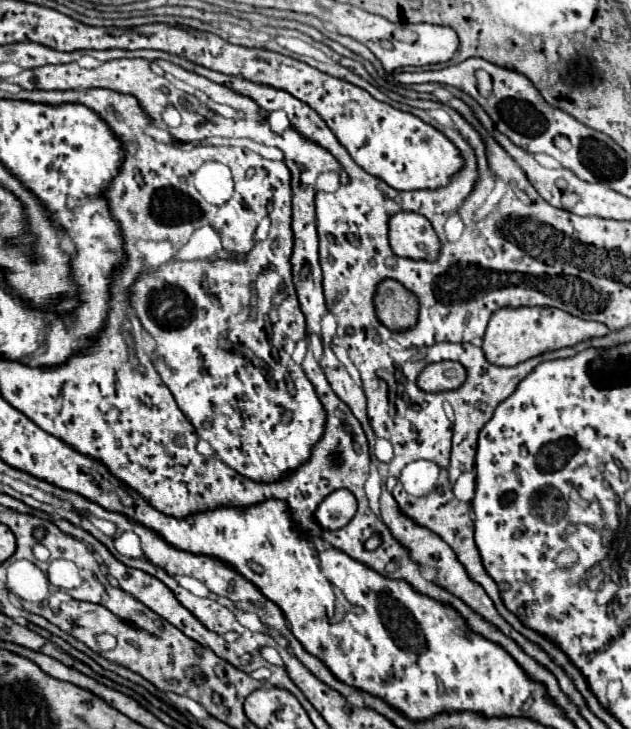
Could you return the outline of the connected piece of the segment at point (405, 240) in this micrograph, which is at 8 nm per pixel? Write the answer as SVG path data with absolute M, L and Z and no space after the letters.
M399 211L389 217L389 245L399 257L433 261L439 255L439 239L419 213Z

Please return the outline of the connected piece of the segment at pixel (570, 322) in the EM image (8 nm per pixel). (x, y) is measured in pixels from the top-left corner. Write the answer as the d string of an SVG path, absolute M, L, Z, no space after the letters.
M503 307L493 313L487 325L487 331L483 337L483 351L493 365L511 367L535 355L541 355L545 351L573 347L579 341L585 341L591 337L603 337L607 333L609 333L607 325L599 321L579 319L555 307Z

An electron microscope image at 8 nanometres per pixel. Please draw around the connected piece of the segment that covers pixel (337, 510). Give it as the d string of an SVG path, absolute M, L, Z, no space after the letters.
M337 489L331 493L315 511L315 519L325 527L325 529L341 529L345 527L351 517L355 515L357 501L351 491L347 489Z

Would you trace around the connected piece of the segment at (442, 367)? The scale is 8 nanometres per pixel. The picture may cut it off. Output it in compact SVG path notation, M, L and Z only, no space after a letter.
M439 361L429 363L417 377L417 385L423 391L449 391L457 389L467 377L467 371L457 361Z

